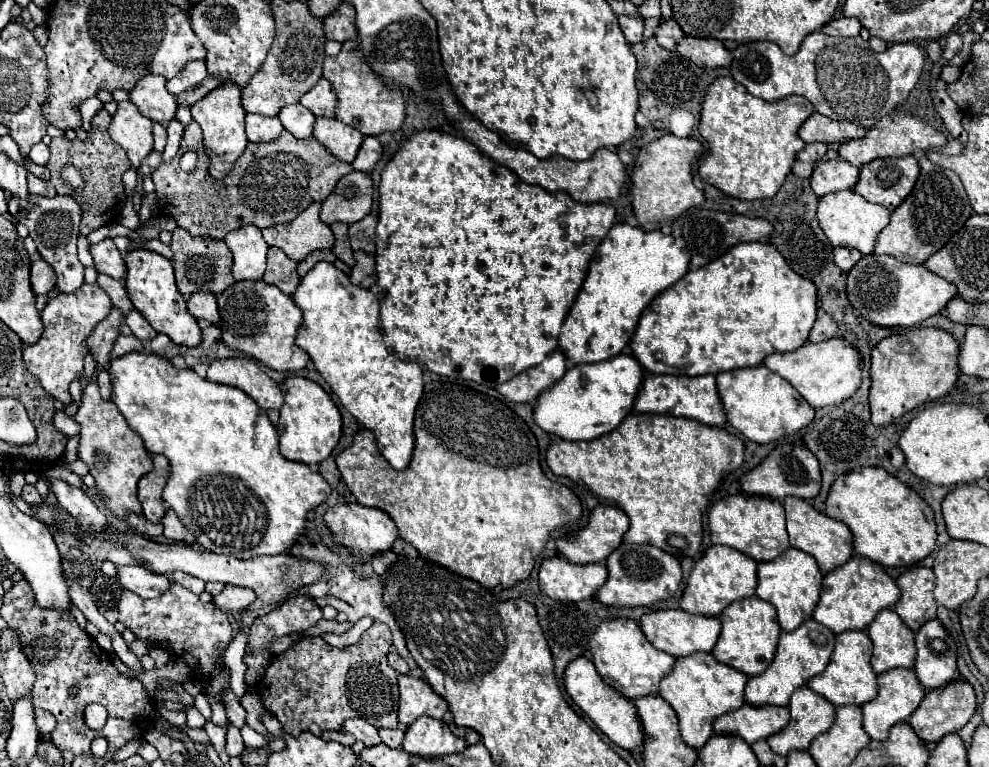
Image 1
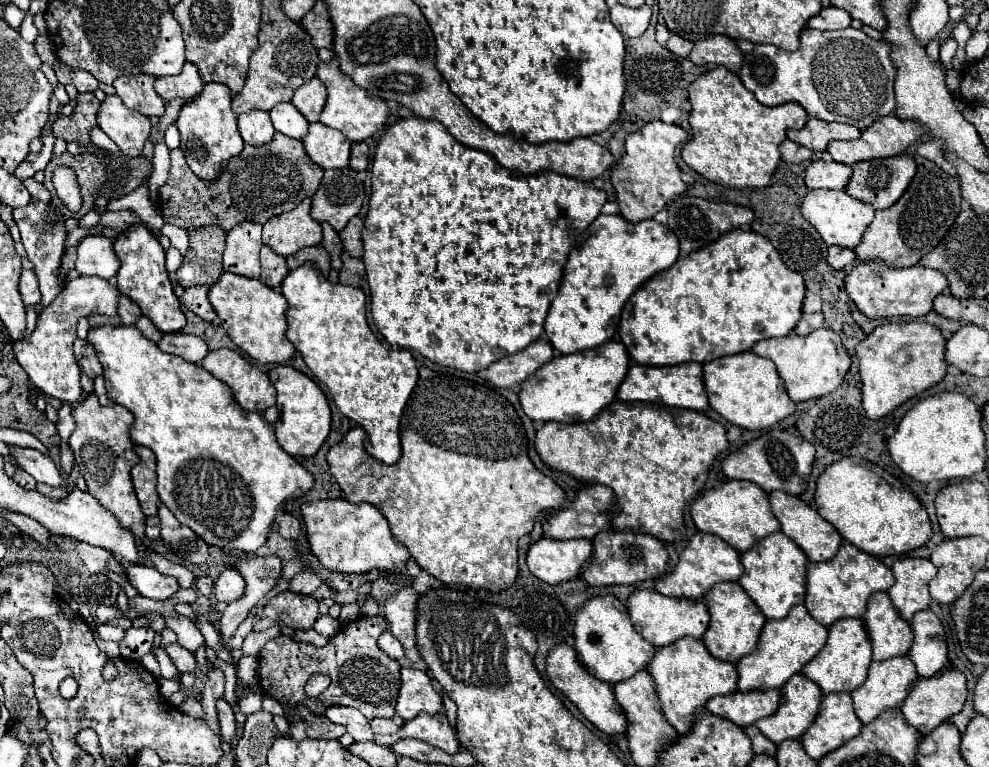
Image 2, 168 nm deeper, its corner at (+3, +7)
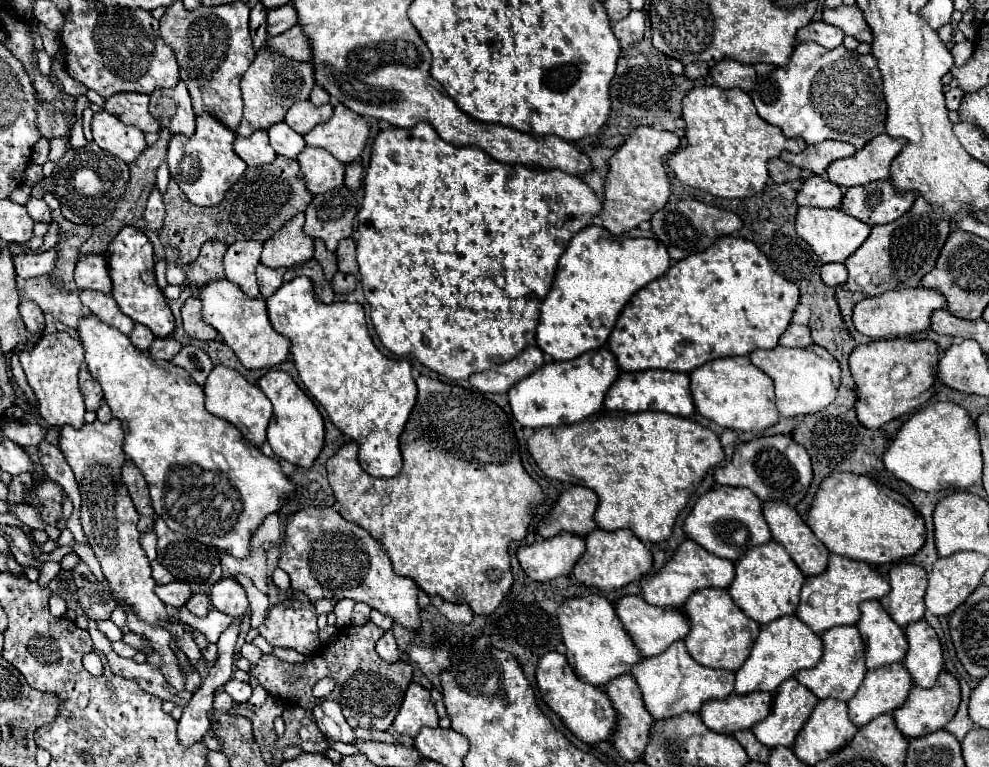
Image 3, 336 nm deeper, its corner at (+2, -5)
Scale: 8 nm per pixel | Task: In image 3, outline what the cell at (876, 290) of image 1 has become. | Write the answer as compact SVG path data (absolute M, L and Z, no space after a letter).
M922 285L916 289L894 289L894 291L886 291L876 297L864 297L862 301L858 301L854 305L852 321L862 335L868 335L872 339L890 339L890 337L912 335L928 329L932 311L942 307L946 307L946 299L938 289L926 289Z

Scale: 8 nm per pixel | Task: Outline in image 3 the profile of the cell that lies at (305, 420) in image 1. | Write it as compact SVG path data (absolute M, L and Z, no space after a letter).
M268 371L260 381L258 387L266 393L266 397L272 401L274 405L274 417L268 425L268 443L272 447L272 451L284 459L290 461L298 467L312 467L312 463L316 461L316 457L322 451L324 445L324 419L320 415L320 411L316 409L314 401L296 385L296 381L284 373L284 371Z

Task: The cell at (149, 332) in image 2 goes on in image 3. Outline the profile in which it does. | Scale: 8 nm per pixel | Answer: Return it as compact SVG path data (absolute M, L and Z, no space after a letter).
M166 337L166 339L154 339L154 343L150 345L148 353L154 359L166 359L166 361L170 361L180 349L182 349L182 345L178 341L174 341L172 337Z

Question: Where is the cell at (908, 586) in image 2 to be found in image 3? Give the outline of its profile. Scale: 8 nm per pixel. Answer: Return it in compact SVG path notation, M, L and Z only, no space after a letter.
M894 565L890 569L890 587L892 591L880 599L888 615L900 627L920 621L926 611L924 595L928 589L928 573L920 565Z

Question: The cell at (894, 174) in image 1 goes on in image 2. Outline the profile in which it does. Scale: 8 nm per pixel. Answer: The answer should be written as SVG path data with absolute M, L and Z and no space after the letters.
M899 155L899 157L889 157L889 159L855 163L853 165L853 175L851 175L845 191L851 197L861 199L863 203L869 203L873 209L887 209L905 193L911 179L915 177L915 171L917 171L917 165L915 165L911 155Z

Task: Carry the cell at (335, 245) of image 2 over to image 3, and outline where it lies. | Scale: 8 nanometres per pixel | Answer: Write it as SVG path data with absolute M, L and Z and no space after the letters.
M318 239L318 241L314 241L314 243L316 243L314 259L322 265L324 275L326 275L326 281L332 281L334 273L338 271L338 269L336 269L336 255L334 255L334 253L330 253L330 251L326 251L326 245L322 243L322 239Z

